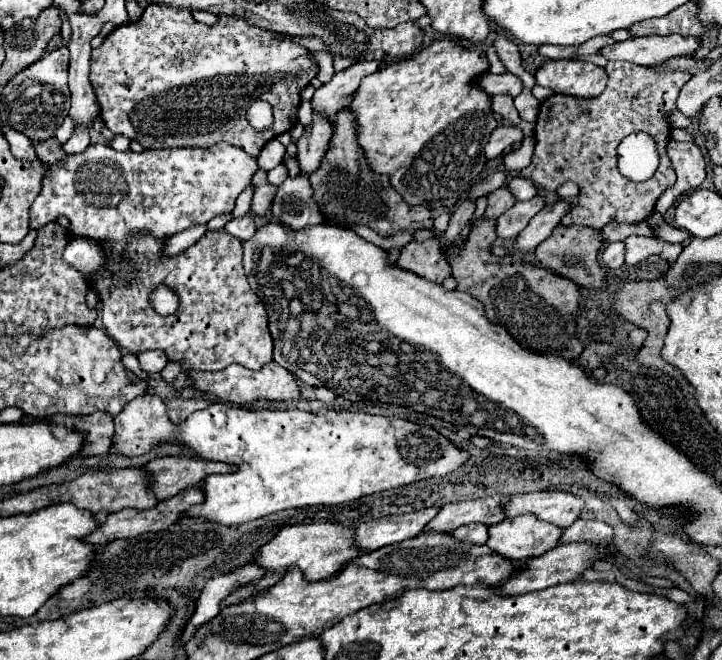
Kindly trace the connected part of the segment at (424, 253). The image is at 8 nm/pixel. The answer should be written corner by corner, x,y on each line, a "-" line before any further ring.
428,239
424,243
418,243
418,241
408,243
402,249
396,261
396,267
406,269
434,283
442,283
446,277
452,275
452,267
448,265
436,239

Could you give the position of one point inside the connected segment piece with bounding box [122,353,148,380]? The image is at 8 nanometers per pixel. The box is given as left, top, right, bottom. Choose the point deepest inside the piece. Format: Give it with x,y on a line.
129,360

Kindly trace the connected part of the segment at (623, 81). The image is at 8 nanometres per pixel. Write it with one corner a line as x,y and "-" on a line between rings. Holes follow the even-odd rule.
614,61
606,65
608,85
604,93
590,101
578,101
566,95
552,95
540,103
534,139
536,151
532,163
520,171
520,177
538,185
544,193
556,193
560,185
572,181
580,187
574,207
564,215
562,225
586,225
602,229
610,221
642,223
646,221
658,197
674,185
676,173
666,153
670,141
670,113
676,97
690,73
654,73
650,67
628,61
-
632,131
650,133
660,149
660,167
648,181
632,181
618,171
616,147

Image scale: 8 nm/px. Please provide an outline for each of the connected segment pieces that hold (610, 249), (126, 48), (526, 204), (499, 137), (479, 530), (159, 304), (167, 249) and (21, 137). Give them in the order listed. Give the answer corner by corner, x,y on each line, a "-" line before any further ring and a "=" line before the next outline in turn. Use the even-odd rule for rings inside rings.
614,241
614,243
608,243
604,253
602,253
602,261
606,263
606,267
612,267
612,269
618,269
622,267
625,255
625,243
622,241
=
148,5
138,23
116,27
104,43
92,51
90,61
90,81
98,97
100,117
112,133
136,139
146,149
210,149
224,141
244,149
250,157
258,157
270,139
296,125
300,91
314,77
316,63
308,57
306,49
292,41
274,41
270,31
262,31
234,17
220,17
216,25
208,27
198,23
188,9
162,9
162,5
-
260,97
274,109
274,125
262,133
254,131
246,121
246,109
=
536,195
530,201
522,201
516,203
514,207
510,207
496,223
496,235
500,239
514,239
526,225
528,221
544,207
544,199
540,195
=
508,125
508,127
498,127
498,129
494,129
494,133
490,135
490,141
486,143
484,153
486,153
488,159
498,157
508,145
514,145
514,143
522,141
522,137
524,137
522,131
516,129
516,127
512,127
512,125
=
462,525
456,531
450,533
456,541
464,541
464,543
472,543
472,545
484,545
486,537
488,537
488,525
=
158,287
154,293
152,293
152,303
154,303
154,309
162,315
170,315
174,313
174,309
178,307
178,297
172,293
172,289
168,287
=
196,225
194,229
182,231
182,233
178,233
178,235
174,235
174,237
170,237
170,239
164,241
164,245
160,249
160,255
166,257
166,259
168,257
176,257
182,251
186,251
188,247
192,247
204,233
206,233
206,225
=
6,129
4,131
8,143
10,143
10,149
12,149
12,155
20,161
36,161
36,151
30,143
30,139
24,135
24,133
18,133
18,131
10,131

